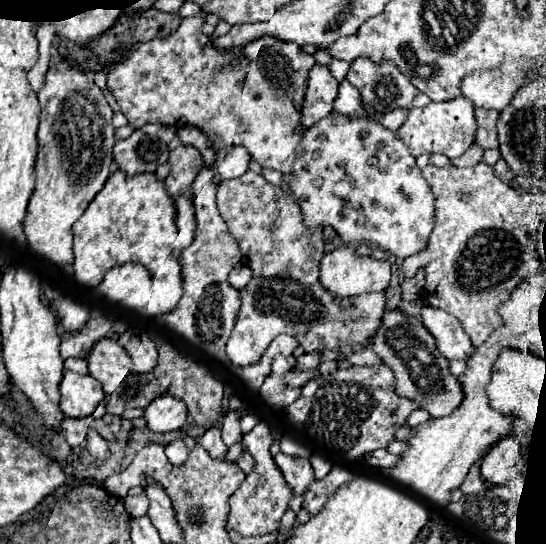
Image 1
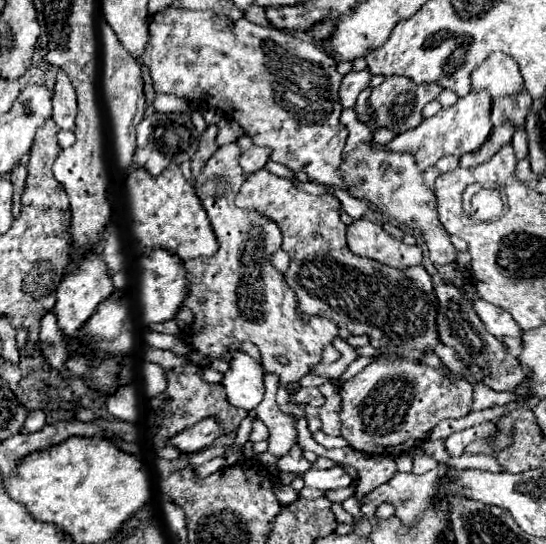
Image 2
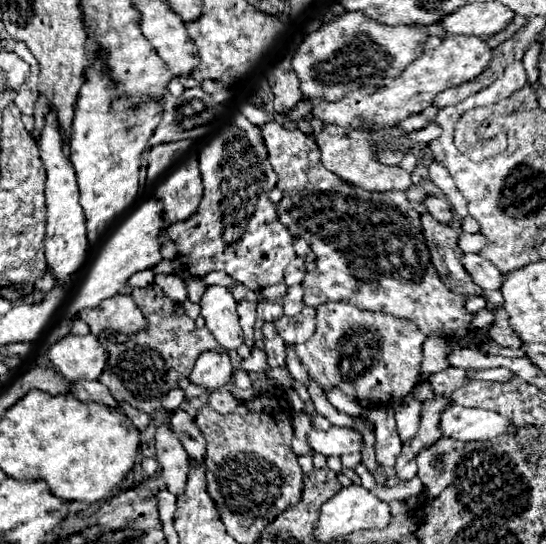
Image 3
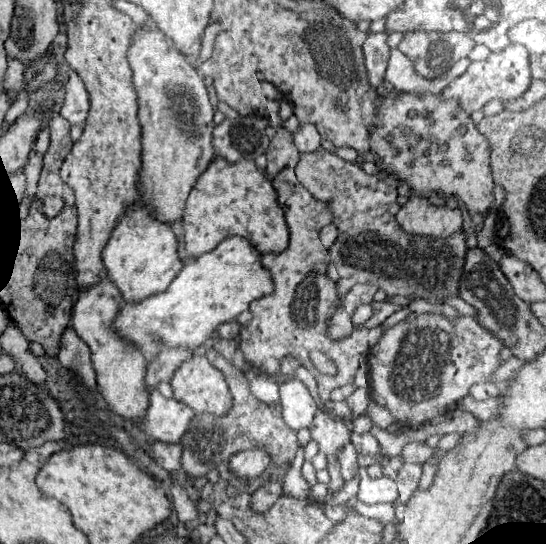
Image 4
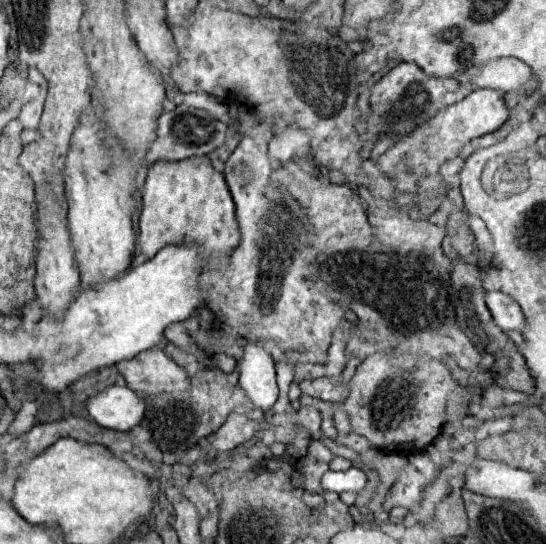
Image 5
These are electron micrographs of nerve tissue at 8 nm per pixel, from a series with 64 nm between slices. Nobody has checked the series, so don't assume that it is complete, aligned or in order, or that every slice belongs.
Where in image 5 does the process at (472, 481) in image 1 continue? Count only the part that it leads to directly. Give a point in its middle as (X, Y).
(529, 446)

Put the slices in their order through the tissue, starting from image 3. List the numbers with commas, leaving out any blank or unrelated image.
3, 5, 2, 4, 1

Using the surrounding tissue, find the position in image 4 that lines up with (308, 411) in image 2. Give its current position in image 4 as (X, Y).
(355, 416)

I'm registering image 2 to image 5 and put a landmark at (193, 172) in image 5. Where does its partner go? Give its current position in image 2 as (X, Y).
(164, 188)

